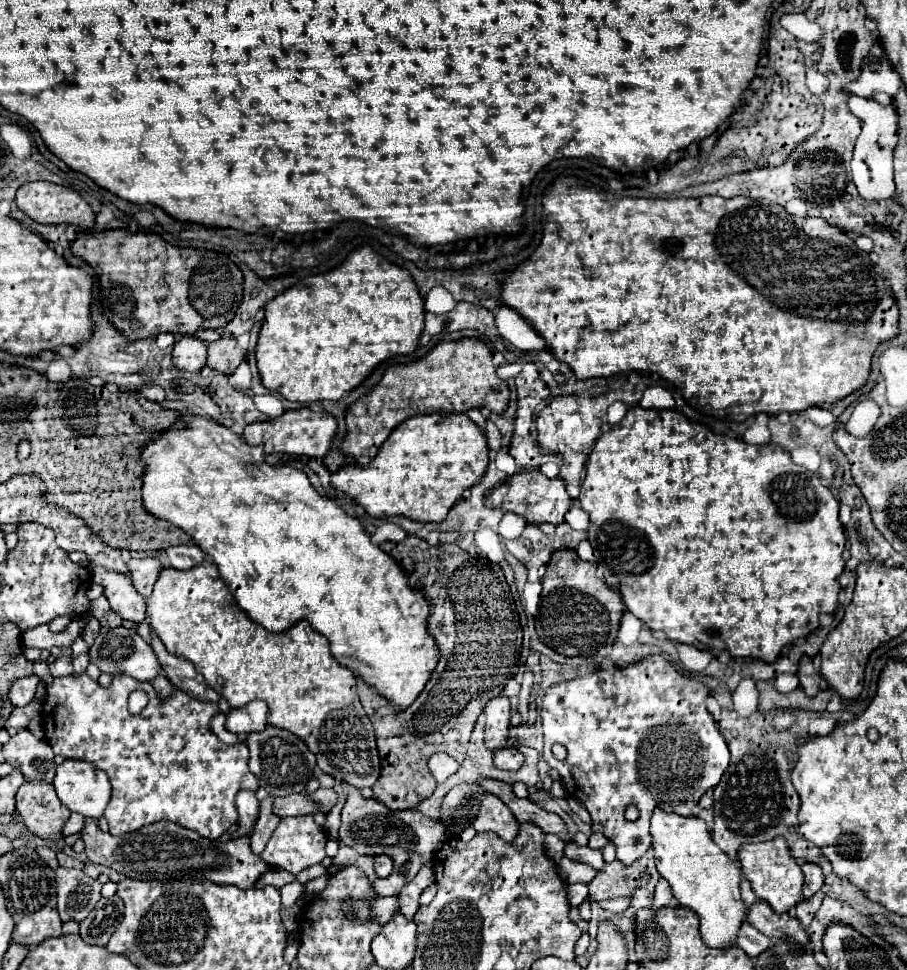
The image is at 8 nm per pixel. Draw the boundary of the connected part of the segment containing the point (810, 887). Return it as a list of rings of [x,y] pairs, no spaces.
[[[804,863],[804,865],[802,865],[802,871],[804,871],[804,875],[806,875],[802,895],[804,895],[806,899],[810,899],[814,893],[818,893],[818,891],[822,889],[822,885],[824,885],[824,875],[822,875],[822,869],[820,869],[816,863]]]

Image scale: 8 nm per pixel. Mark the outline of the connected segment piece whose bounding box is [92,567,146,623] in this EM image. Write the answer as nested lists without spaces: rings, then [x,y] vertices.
[[[96,567],[92,571],[92,581],[104,587],[104,595],[110,601],[112,611],[118,613],[122,619],[128,619],[134,623],[140,623],[146,619],[146,599],[138,595],[130,577]]]

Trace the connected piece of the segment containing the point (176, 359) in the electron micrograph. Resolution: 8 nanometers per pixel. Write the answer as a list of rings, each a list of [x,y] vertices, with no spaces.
[[[184,335],[174,345],[172,363],[180,371],[200,371],[206,365],[206,343],[192,335]]]

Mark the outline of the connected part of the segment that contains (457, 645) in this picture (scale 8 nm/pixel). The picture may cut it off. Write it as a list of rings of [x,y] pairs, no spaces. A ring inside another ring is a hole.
[[[408,535],[400,543],[382,543],[382,551],[386,551],[398,565],[404,569],[408,575],[408,583],[414,591],[422,593],[424,599],[430,605],[430,615],[428,615],[428,627],[430,635],[434,635],[434,641],[438,643],[440,659],[436,669],[432,671],[426,687],[422,693],[416,697],[416,701],[406,707],[406,709],[396,709],[392,703],[378,695],[374,687],[364,683],[364,679],[358,681],[358,697],[360,703],[370,717],[374,731],[376,731],[376,745],[378,745],[378,755],[382,761],[380,777],[376,785],[372,787],[374,799],[384,803],[390,809],[414,809],[420,801],[428,799],[434,789],[436,789],[436,779],[432,777],[428,769],[428,759],[434,753],[446,753],[454,757],[458,763],[464,761],[466,749],[470,743],[470,735],[474,729],[474,723],[478,715],[482,713],[484,705],[488,699],[496,697],[502,693],[506,681],[518,673],[518,663],[520,663],[520,649],[522,649],[522,627],[518,621],[516,605],[510,593],[510,587],[506,585],[504,573],[498,565],[476,559],[458,545],[452,543],[440,543],[436,547],[428,545],[424,539]]]

